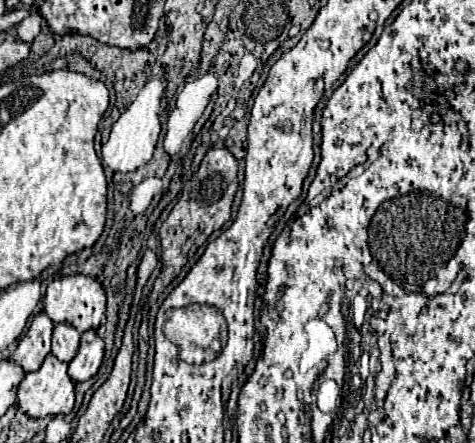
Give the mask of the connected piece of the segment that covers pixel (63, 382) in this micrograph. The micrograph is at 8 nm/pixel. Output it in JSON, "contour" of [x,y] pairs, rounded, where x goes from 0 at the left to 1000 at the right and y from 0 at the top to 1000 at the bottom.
{"contour":[[[101,799],[80,840],[55,844],[38,871],[38,921],[63,944],[97,944],[122,935],[147,935],[156,921],[156,862],[143,849],[143,826],[126,817],[114,799]]]}

